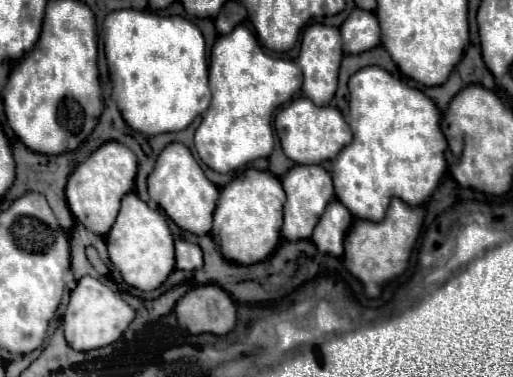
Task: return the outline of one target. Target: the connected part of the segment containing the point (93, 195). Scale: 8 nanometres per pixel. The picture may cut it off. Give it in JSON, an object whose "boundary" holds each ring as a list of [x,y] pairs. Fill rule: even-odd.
{"boundary":[[[119,141],[103,143],[95,153],[91,153],[81,165],[75,167],[75,171],[67,181],[65,195],[71,213],[79,223],[87,227],[87,231],[107,235],[115,223],[123,195],[127,195],[135,185],[135,175],[137,175],[137,157],[133,155],[133,151]]]}

